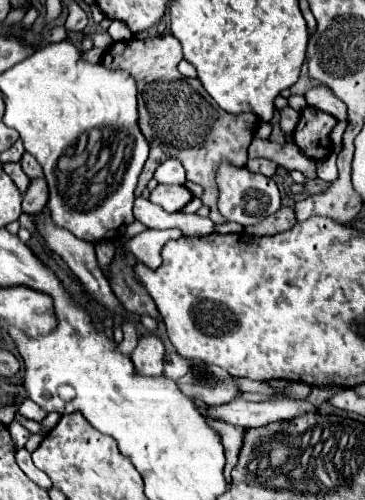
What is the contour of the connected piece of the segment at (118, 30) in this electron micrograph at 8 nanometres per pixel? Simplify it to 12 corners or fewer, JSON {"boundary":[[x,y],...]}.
{"boundary":[[118,19],[108,33],[114,41],[132,39],[132,31]]}

